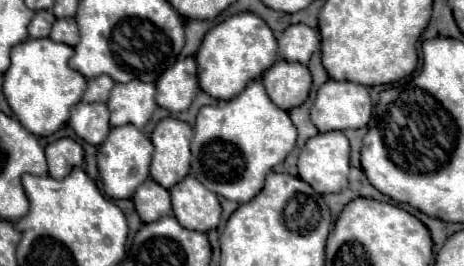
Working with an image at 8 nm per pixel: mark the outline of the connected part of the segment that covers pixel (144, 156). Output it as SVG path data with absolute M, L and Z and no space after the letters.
M127 124L127 126L111 128L107 140L101 144L101 148L97 152L97 168L99 168L99 176L103 182L105 194L113 200L131 198L135 194L135 188L139 184L143 184L143 180L149 178L151 154L153 154L151 140L135 126Z

